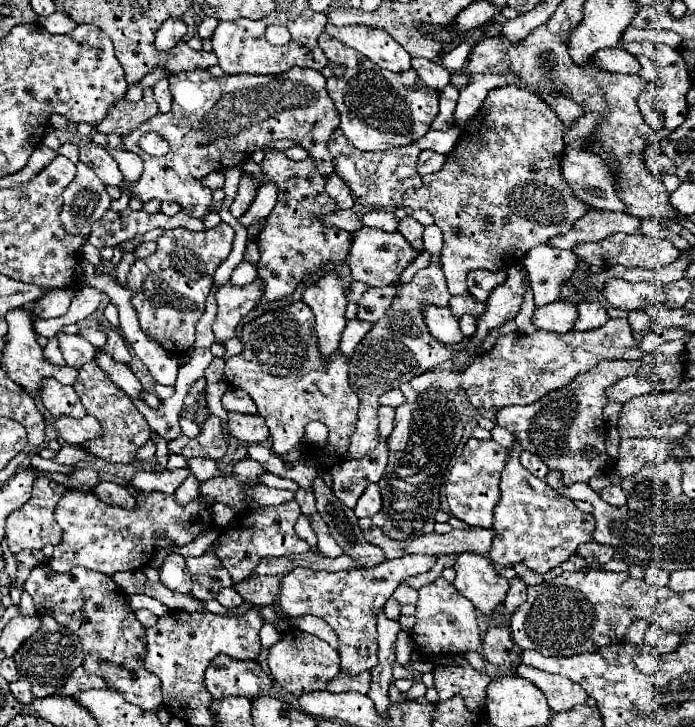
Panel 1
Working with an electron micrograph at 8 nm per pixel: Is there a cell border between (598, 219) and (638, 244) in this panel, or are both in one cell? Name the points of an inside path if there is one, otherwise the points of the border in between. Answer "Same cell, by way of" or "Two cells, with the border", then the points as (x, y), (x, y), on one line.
Two cells, with the border (572, 250), (572, 247), (575, 247), (578, 243), (601, 241), (602, 239), (606, 239), (606, 237), (613, 235), (614, 233), (636, 234), (640, 232)

